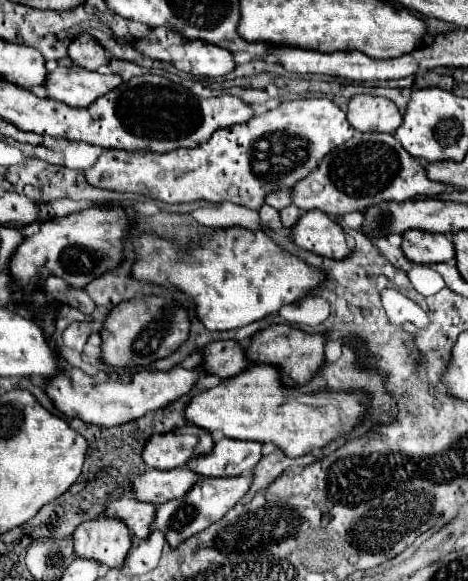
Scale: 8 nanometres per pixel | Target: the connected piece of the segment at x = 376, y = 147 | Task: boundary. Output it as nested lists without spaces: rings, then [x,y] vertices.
[[[355,132],[353,142],[343,144],[341,152],[329,152],[317,170],[293,186],[293,204],[305,212],[321,210],[329,216],[341,216],[349,212],[365,212],[365,208],[381,202],[433,198],[447,188],[449,186],[441,182],[431,182],[423,164],[415,156],[409,156],[409,152],[403,150],[393,134]]]

